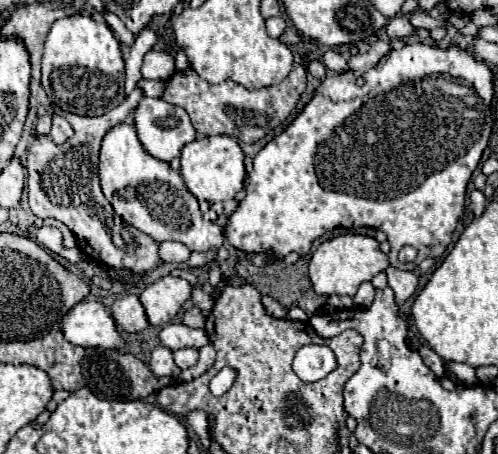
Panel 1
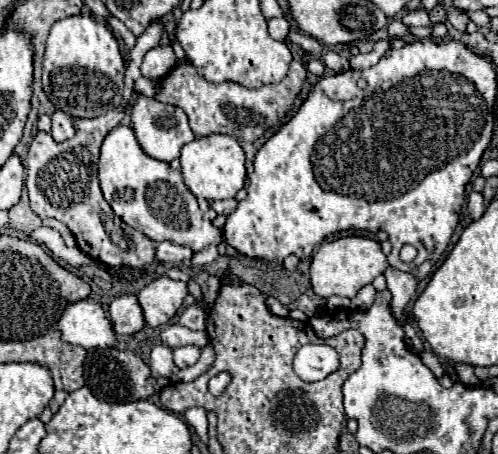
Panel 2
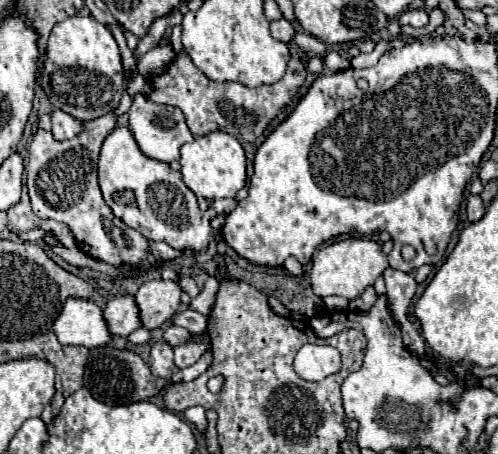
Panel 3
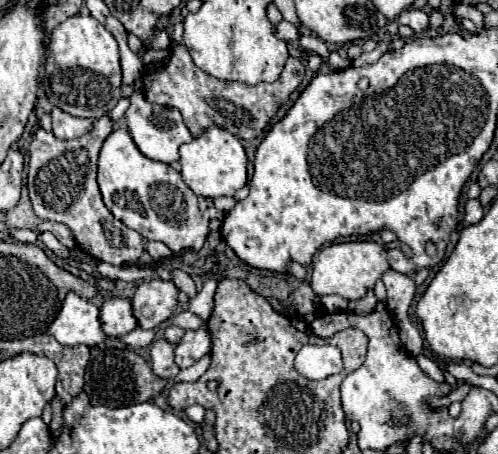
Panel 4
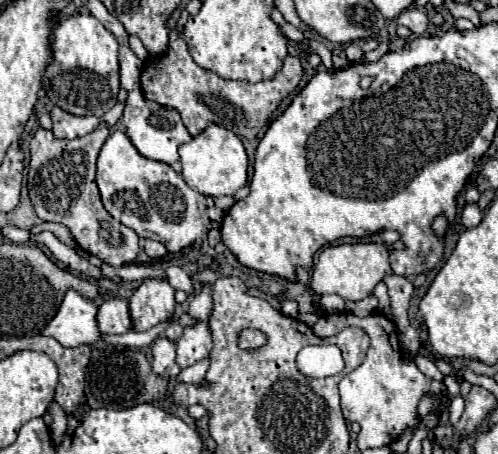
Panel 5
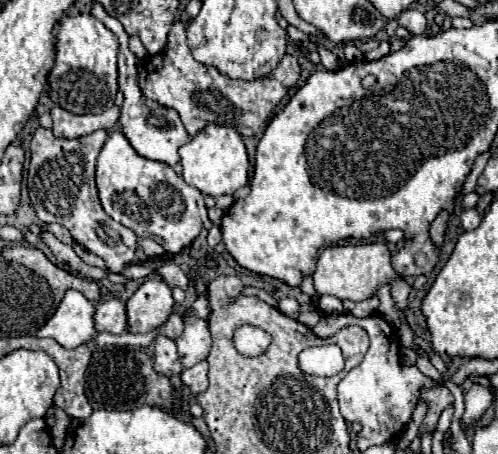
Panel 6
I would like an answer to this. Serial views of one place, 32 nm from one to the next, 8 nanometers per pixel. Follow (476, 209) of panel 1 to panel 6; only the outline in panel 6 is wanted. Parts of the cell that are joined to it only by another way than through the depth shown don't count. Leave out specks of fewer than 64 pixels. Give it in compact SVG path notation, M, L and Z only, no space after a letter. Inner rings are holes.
M468 208L468 210L464 210L462 212L462 216L460 216L460 220L462 220L462 226L464 226L464 230L474 230L474 228L478 228L478 224L480 224L480 214L478 214L478 210L476 208Z

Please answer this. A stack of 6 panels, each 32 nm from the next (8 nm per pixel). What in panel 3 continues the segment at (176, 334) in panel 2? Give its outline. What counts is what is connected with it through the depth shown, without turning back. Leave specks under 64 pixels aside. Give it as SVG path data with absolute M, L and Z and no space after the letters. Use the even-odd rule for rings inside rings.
M172 324L172 326L168 326L168 328L164 330L162 338L164 338L166 344L170 344L172 348L176 348L176 346L180 346L180 344L190 342L190 340L194 338L194 334L192 334L190 330L186 330L186 328L180 328L180 326L174 326L174 324Z

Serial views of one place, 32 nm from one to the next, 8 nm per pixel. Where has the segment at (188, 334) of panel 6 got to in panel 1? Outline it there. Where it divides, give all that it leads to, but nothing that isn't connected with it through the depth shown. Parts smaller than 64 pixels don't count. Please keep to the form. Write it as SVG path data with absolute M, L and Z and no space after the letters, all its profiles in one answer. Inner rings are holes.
M182 348L182 350L176 350L176 352L174 352L174 362L176 362L182 370L194 366L196 360L198 360L198 350L196 350L196 348Z

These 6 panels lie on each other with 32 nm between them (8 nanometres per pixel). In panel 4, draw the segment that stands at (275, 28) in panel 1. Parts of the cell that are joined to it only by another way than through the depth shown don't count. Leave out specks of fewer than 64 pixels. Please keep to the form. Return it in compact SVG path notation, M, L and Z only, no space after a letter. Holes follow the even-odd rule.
M286 20L274 24L274 34L276 34L280 40L284 40L284 42L294 42L294 40L298 40L298 30L296 30L296 26L290 24L290 22L286 22Z

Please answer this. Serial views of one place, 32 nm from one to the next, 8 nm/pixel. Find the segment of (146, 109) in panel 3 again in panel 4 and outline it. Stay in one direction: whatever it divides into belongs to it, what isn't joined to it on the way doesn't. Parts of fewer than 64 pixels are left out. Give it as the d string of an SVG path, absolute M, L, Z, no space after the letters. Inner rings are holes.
M134 92L130 96L130 108L126 112L126 122L128 122L128 130L138 146L138 150L146 156L146 158L152 158L152 160L158 160L158 162L174 162L178 160L178 148L186 142L192 142L192 134L190 130L186 128L184 120L182 120L182 114L170 106L160 106L160 104L152 104L144 98L142 92Z

